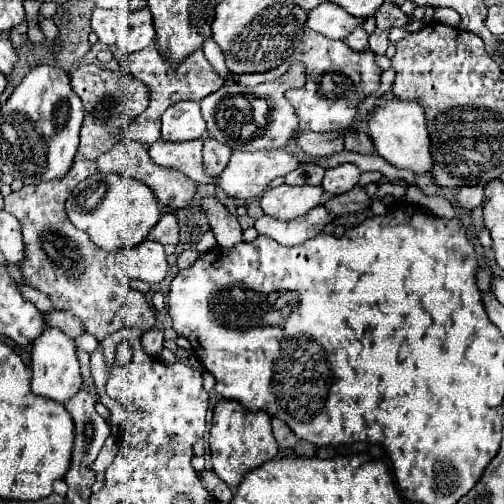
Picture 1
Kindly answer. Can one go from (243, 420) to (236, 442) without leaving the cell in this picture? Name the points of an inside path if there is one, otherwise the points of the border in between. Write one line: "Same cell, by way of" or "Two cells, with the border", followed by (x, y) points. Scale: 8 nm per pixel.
Same cell, by way of (233, 430)

